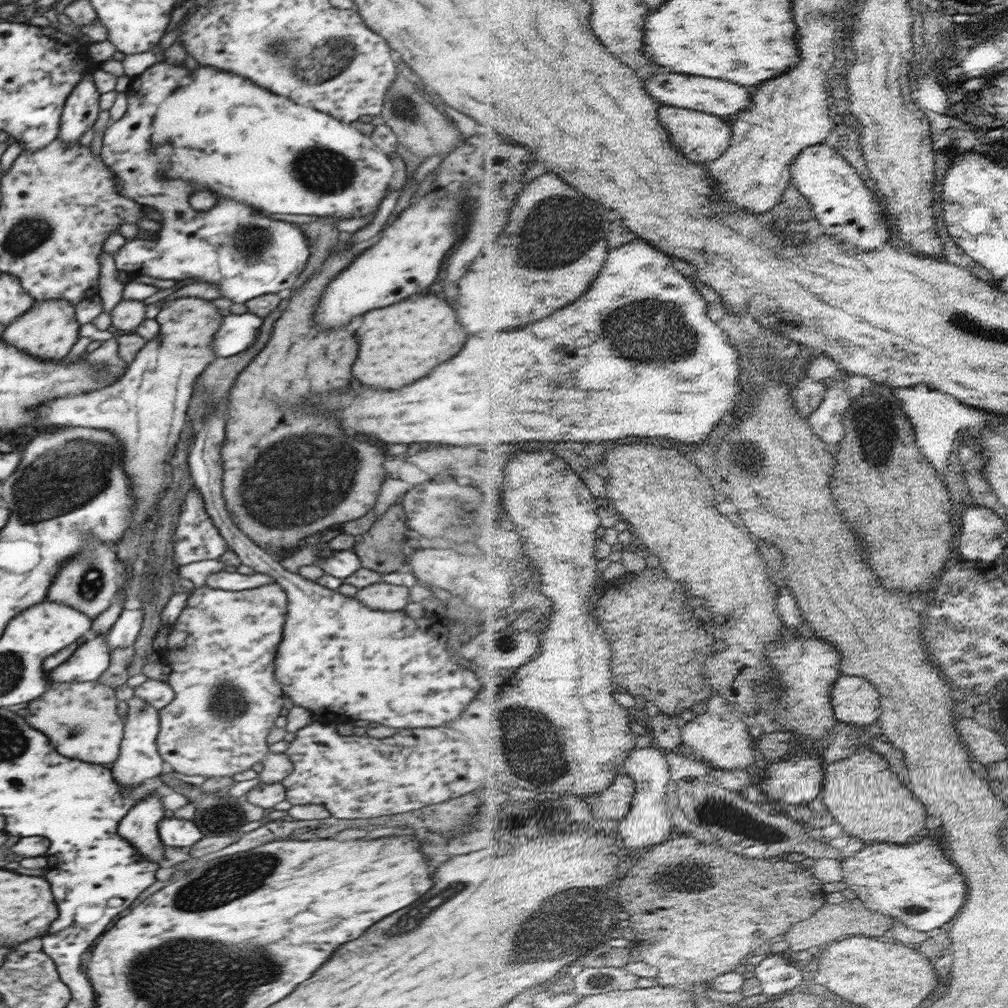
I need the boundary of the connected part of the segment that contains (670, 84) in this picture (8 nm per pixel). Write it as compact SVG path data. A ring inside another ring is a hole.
M658 74L650 80L650 92L654 98L664 100L672 106L684 106L684 108L696 108L710 114L720 115L725 119L748 110L753 104L753 93L750 88L744 88L736 82L720 80L720 78L706 78L706 76L694 76L694 74Z

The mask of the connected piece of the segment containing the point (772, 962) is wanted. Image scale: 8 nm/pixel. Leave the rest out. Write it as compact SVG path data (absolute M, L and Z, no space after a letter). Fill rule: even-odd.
M771 954L762 961L758 979L766 994L780 996L785 992L794 992L798 984L802 984L804 972L802 966L800 970L800 966L794 966L788 958Z

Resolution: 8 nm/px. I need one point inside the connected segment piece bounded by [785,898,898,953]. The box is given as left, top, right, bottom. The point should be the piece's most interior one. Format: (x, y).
(834, 922)

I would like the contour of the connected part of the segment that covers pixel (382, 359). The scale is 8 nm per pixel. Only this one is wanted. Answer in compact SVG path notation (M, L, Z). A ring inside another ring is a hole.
M420 296L416 300L404 300L404 302L364 314L362 326L358 328L356 338L360 340L360 352L358 352L356 362L352 364L354 378L358 378L362 384L378 388L378 390L394 390L394 388L402 388L406 384L416 382L418 378L426 376L440 362L456 356L466 340L466 332L458 324L456 312L444 300L440 300L436 296Z

